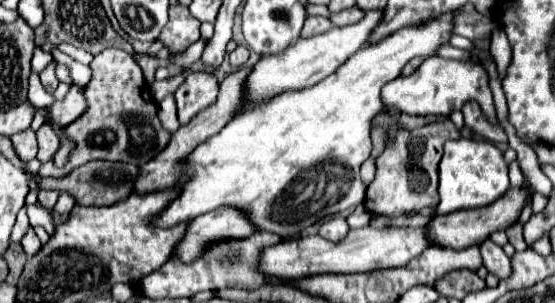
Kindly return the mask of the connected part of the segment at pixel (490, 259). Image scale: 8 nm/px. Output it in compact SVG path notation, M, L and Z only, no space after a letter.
M487 238L483 244L479 244L479 250L481 250L481 256L483 256L483 266L489 272L493 272L499 278L509 276L509 272L511 272L509 256L505 256L501 246L497 246L493 240Z

